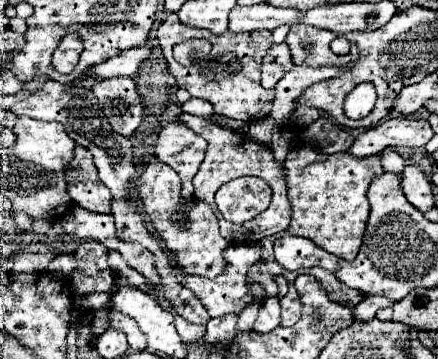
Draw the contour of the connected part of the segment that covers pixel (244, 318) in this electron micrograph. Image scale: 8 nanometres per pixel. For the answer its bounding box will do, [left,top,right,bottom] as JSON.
[237,306,259,332]

